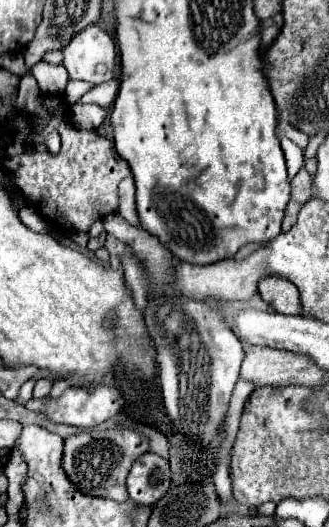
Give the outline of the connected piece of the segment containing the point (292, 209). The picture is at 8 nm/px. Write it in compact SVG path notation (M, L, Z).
M300 169L298 175L290 181L292 185L292 195L290 195L290 201L286 205L286 211L284 211L284 221L282 221L282 231L288 231L294 221L296 221L296 215L298 215L298 209L308 201L312 199L312 177L308 175L306 169Z

